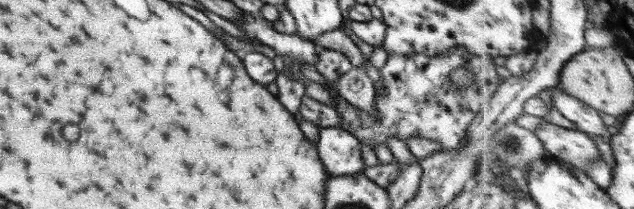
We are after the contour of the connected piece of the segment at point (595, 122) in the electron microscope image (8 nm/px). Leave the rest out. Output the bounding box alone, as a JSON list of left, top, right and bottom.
[552,87,613,145]

